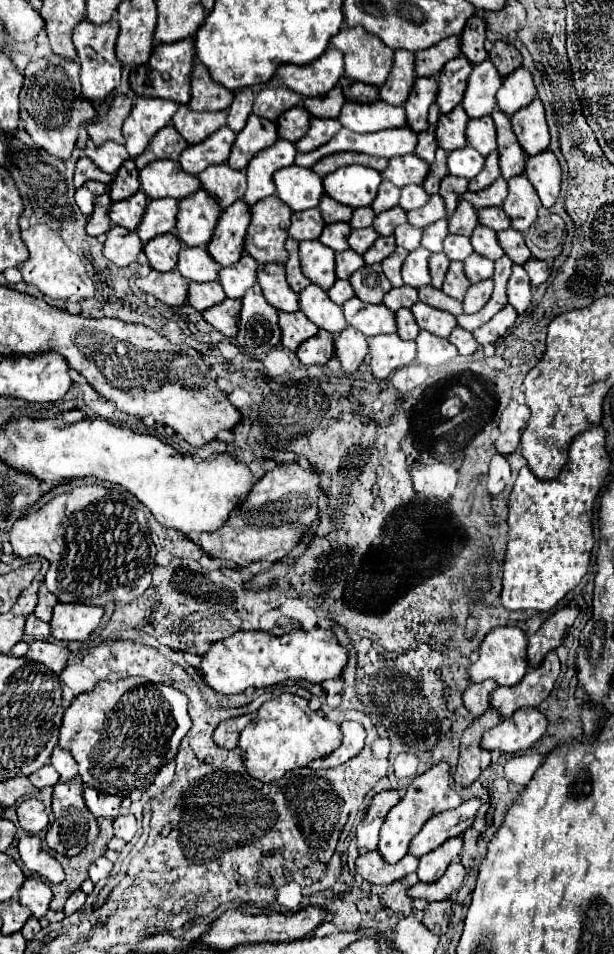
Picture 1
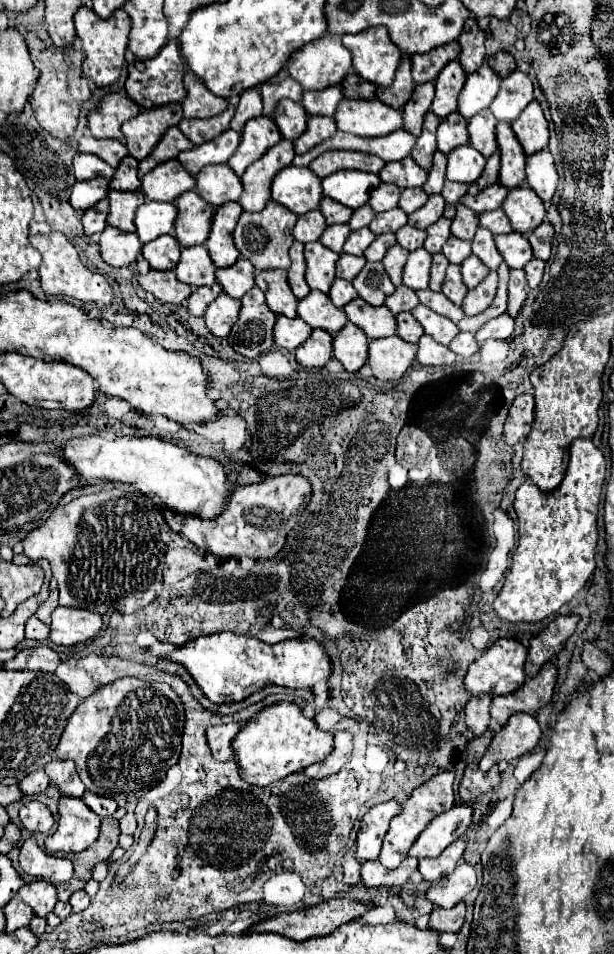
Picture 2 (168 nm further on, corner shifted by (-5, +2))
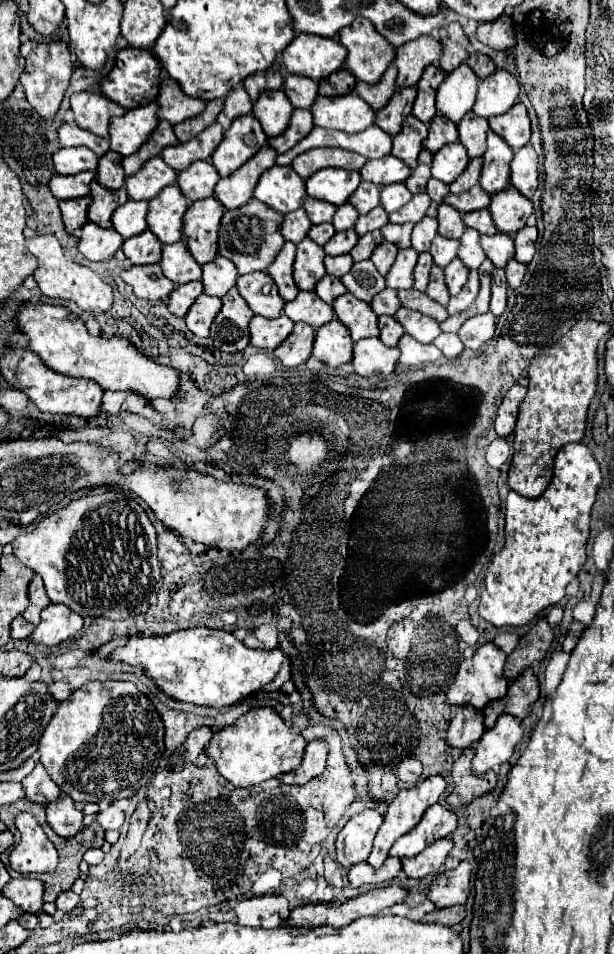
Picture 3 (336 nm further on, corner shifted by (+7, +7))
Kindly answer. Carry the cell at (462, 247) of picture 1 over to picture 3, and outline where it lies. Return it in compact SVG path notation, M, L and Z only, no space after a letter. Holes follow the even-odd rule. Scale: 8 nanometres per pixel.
M435 236L433 242L431 242L431 256L433 256L433 262L441 268L445 268L455 256L457 256L457 248L459 248L459 240L449 240L449 238L443 238L443 236Z

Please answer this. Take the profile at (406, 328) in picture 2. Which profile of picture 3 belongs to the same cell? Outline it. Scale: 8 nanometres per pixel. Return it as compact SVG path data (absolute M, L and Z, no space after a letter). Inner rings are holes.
M379 316L379 340L387 346L397 346L399 338L405 334L403 326L399 326L399 322L393 316Z

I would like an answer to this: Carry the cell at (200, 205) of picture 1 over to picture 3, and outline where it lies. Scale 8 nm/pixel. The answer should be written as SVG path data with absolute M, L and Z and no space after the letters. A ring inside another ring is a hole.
M171 184L163 194L149 202L147 226L161 244L173 244L183 238L183 216L187 212L187 200L179 186Z

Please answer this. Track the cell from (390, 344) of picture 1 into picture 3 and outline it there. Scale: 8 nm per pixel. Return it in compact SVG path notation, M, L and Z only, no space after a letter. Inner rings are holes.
M365 338L355 342L353 368L359 376L389 376L399 360L399 350L385 346L379 338Z

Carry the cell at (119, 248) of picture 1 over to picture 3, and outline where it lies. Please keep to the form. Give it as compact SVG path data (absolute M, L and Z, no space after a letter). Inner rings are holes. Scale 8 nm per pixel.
M87 222L81 228L77 250L87 260L101 262L111 258L115 250L121 248L121 244L123 244L123 238L113 228L101 228L101 226L95 226L93 222Z

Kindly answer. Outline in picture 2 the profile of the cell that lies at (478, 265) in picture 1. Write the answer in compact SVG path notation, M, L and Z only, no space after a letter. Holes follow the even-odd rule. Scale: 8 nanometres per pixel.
M469 255L469 259L465 263L461 263L461 273L463 273L465 285L471 289L477 283L481 283L483 277L487 277L489 269L483 267L483 263L479 263L479 259L475 259L475 255Z

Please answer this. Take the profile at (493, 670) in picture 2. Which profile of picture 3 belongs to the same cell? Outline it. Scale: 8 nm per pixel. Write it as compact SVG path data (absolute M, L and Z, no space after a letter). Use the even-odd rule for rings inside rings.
M483 644L473 658L463 660L459 666L459 672L455 676L453 686L447 692L445 702L451 706L473 706L475 710L483 710L487 702L503 698L507 694L507 678L503 676L503 666L505 666L505 652L497 650L493 644Z

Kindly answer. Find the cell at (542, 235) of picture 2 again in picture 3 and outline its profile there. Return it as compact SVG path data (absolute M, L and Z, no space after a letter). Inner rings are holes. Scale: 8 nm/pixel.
M525 226L521 228L515 236L515 258L517 262L525 262L529 264L533 254L535 254L535 242L537 242L537 228L535 226Z

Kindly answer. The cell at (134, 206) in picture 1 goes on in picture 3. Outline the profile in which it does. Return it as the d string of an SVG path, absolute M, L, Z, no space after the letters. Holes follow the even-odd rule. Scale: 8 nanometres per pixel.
M91 182L91 204L89 204L89 212L87 218L101 226L101 228L111 228L111 214L115 208L119 208L121 204L125 204L129 200L127 190L107 190L103 186L99 186L97 182Z

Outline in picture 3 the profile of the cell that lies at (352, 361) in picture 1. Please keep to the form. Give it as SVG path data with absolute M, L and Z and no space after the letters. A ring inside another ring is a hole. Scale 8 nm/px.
M339 320L327 322L315 334L313 356L327 366L341 366L353 358L353 340Z

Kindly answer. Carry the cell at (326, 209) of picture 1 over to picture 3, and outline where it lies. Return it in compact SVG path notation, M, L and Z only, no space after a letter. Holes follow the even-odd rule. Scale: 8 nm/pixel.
M305 198L303 202L303 208L309 216L309 220L313 224L323 224L323 222L331 222L333 220L333 214L335 214L335 206L329 204L329 202L323 202L323 200L315 200L315 198Z

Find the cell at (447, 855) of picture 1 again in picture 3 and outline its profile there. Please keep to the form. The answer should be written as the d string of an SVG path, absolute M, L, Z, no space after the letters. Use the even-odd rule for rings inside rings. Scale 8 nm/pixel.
M449 838L433 842L423 854L417 854L415 858L403 858L401 860L403 872L409 878L425 878L429 874L437 874L447 854L451 852L451 848L453 848L453 842Z

